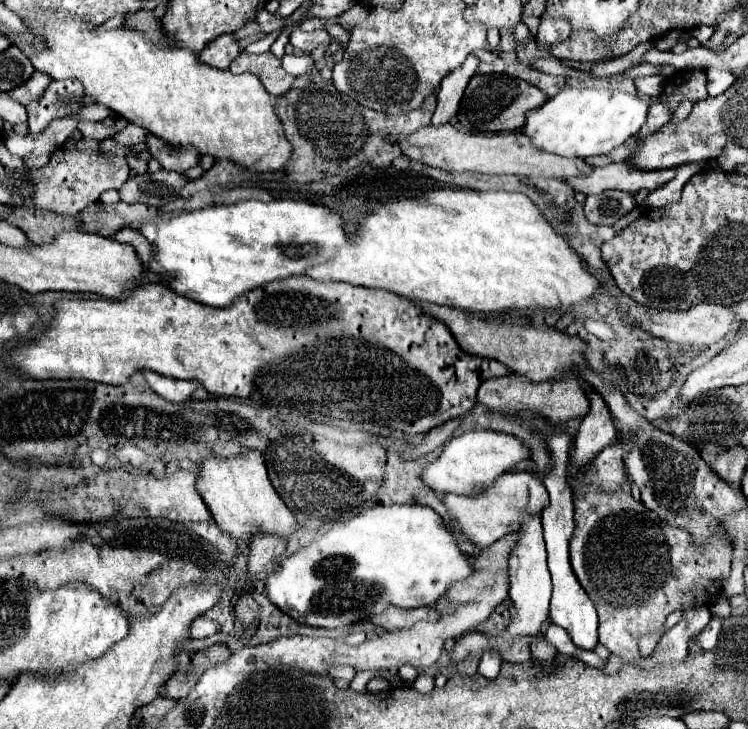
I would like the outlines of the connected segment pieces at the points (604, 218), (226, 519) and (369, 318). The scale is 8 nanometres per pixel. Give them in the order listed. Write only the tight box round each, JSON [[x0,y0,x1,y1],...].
[[584,190,636,224],[198,450,296,540],[10,276,510,434]]

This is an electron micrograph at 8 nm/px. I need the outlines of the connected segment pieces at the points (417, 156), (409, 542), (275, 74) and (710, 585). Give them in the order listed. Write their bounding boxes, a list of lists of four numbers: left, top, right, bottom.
[[398,124,594,178],[266,504,472,628],[230,52,294,96],[570,484,732,664]]

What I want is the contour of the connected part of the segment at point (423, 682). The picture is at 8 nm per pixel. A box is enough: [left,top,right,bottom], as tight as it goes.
[412,674,434,692]

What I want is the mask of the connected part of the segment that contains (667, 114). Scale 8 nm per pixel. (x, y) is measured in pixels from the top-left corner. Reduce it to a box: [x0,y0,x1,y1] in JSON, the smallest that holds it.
[640,102,672,138]

